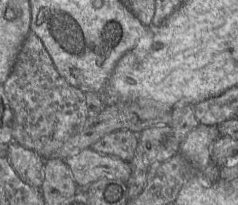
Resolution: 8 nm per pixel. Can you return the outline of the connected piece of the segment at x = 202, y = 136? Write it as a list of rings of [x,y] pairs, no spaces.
[[[199,124],[182,140],[180,154],[191,163],[196,172],[203,170],[211,162],[211,148],[218,137],[217,126]]]

